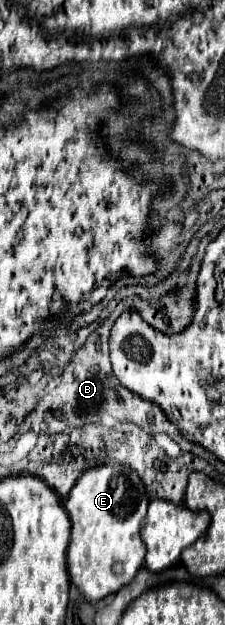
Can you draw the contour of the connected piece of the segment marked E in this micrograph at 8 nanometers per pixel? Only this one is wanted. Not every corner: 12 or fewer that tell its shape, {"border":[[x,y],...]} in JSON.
{"border":[[121,463],[85,471],[65,509],[67,569],[89,603],[143,567],[149,497]]}

